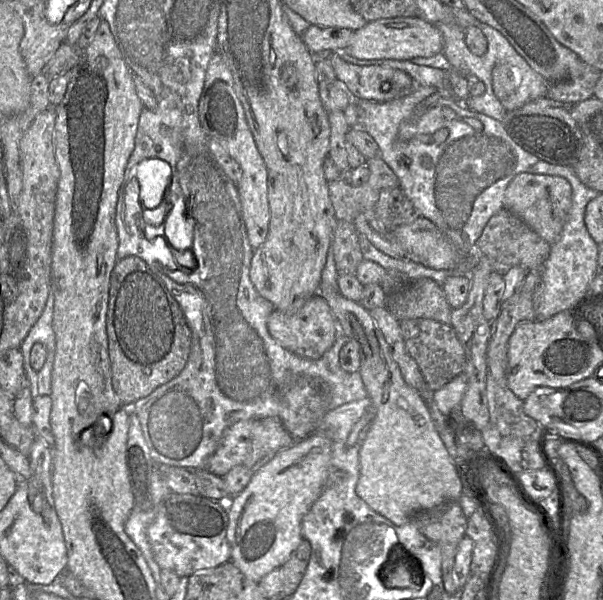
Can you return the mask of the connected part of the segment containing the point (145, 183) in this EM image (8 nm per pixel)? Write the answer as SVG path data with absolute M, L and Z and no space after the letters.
M158 158L146 159L137 167L140 196L148 208L157 207L164 199L172 178L171 166Z

